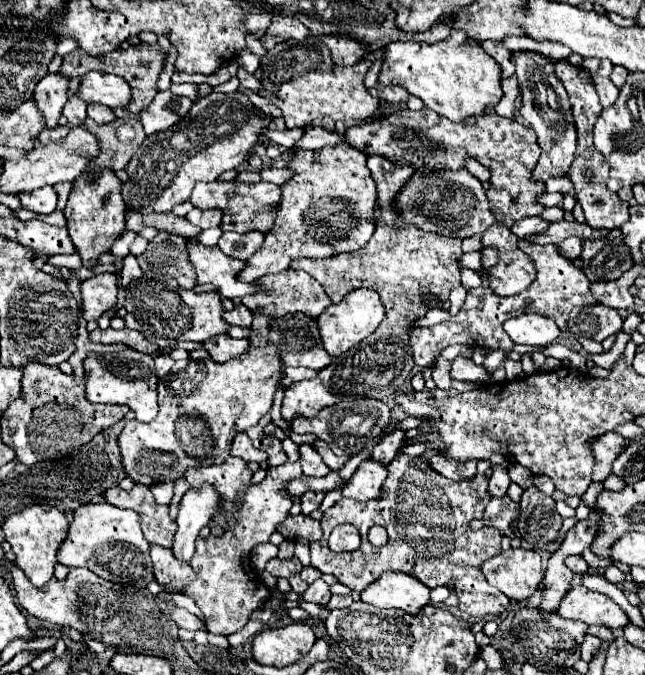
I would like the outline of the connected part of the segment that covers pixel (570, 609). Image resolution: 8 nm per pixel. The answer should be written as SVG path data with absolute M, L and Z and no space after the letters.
M573 586L559 602L555 614L585 624L603 624L611 630L629 624L627 614L611 598L599 592L591 592L585 586Z

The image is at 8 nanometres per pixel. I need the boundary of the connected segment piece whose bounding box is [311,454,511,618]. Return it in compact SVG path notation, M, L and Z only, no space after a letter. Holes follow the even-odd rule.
M397 454L391 464L387 464L389 476L381 488L387 502L343 502L343 498L325 510L321 520L323 538L311 542L311 564L323 574L335 576L341 584L351 590L363 592L373 584L383 572L405 572L427 584L429 588L455 582L455 592L459 596L459 610L475 618L499 616L509 608L509 598L501 592L493 592L481 572L481 564L501 552L501 534L495 528L471 530L469 522L481 518L485 506L491 500L487 490L489 478L475 474L467 480L447 480L443 474L435 472L429 466L429 460L423 456ZM349 522L359 528L363 544L355 552L335 554L327 546L329 532L337 526ZM379 524L387 530L389 542L383 548L371 546L367 540L367 530Z

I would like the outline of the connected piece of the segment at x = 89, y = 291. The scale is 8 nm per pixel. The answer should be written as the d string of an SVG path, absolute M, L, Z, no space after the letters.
M111 272L97 274L85 282L81 282L83 296L83 316L87 322L97 320L105 310L117 304L117 276Z

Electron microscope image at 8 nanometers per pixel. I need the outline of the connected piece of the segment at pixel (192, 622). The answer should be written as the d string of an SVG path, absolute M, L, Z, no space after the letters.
M175 608L173 614L171 614L171 618L175 620L175 624L177 624L179 628L193 630L193 632L197 632L197 630L201 630L201 628L205 626L195 614L191 614L191 612L187 612L187 610L181 610L181 608Z

